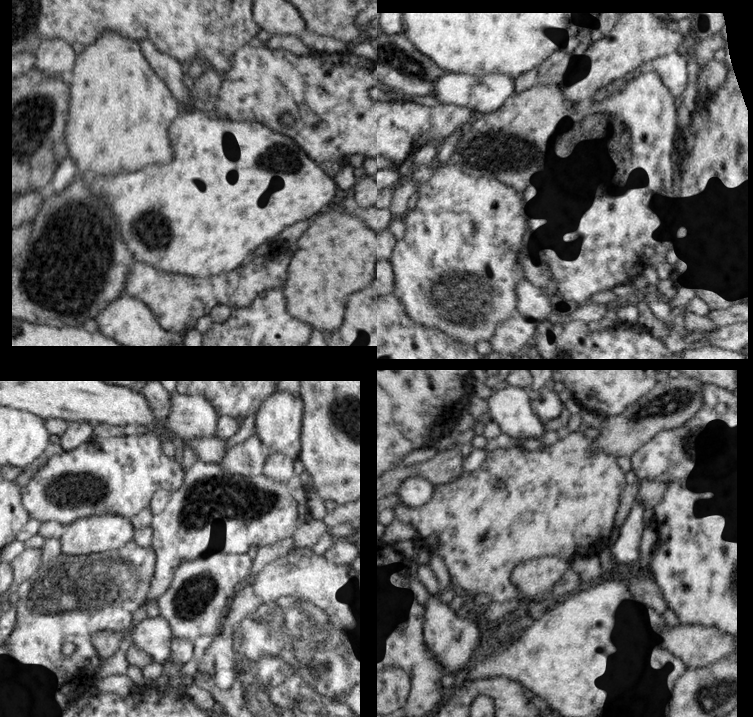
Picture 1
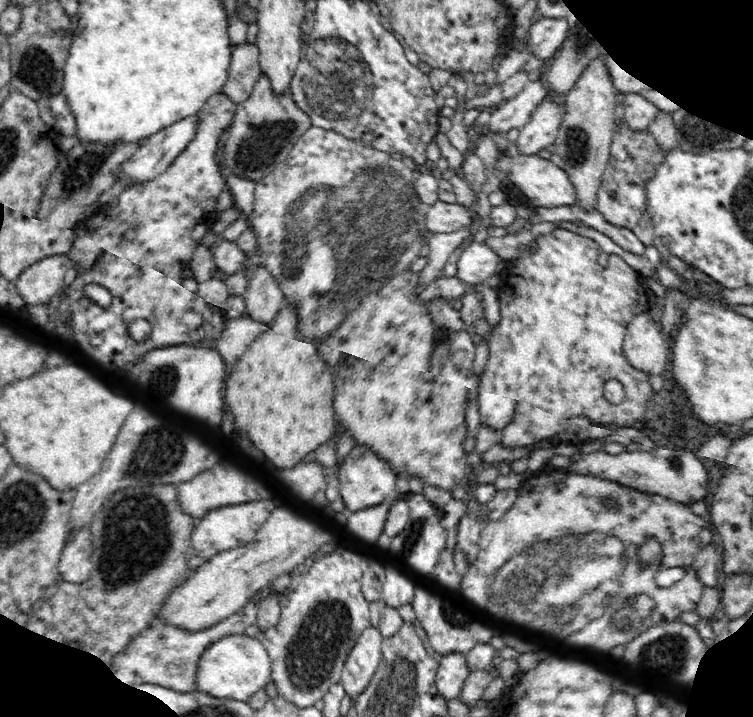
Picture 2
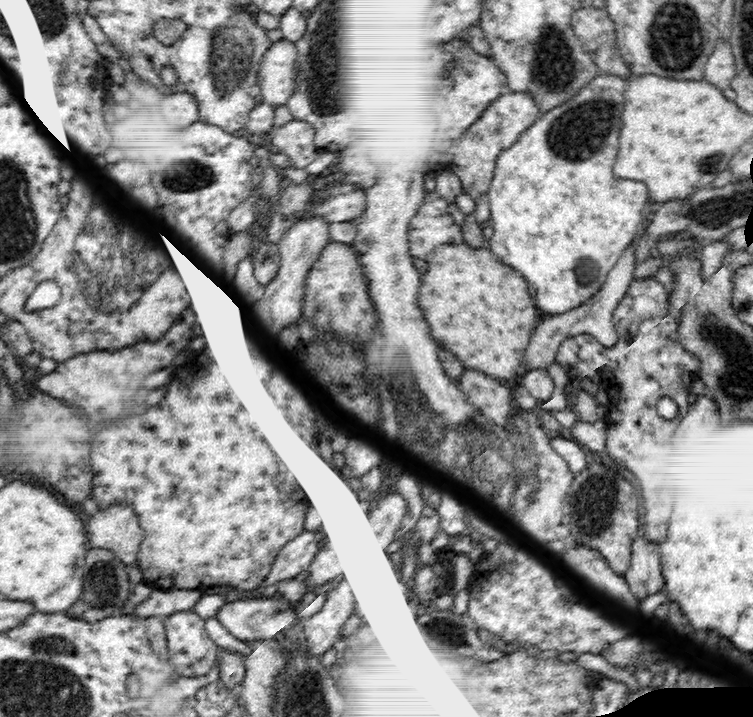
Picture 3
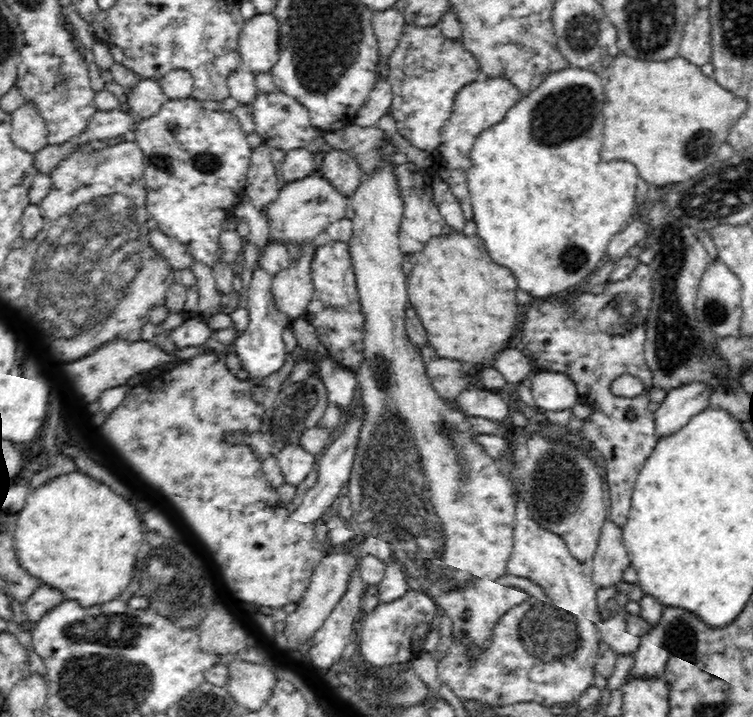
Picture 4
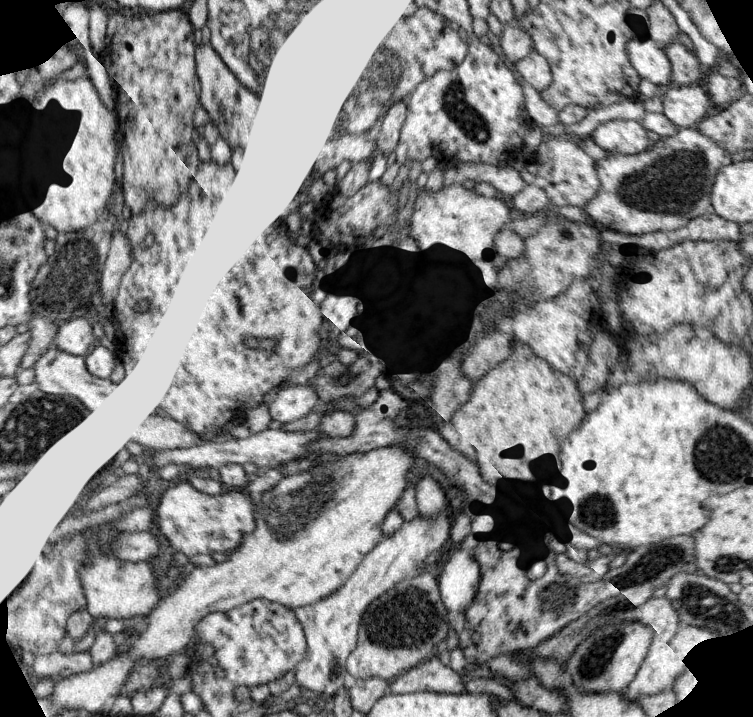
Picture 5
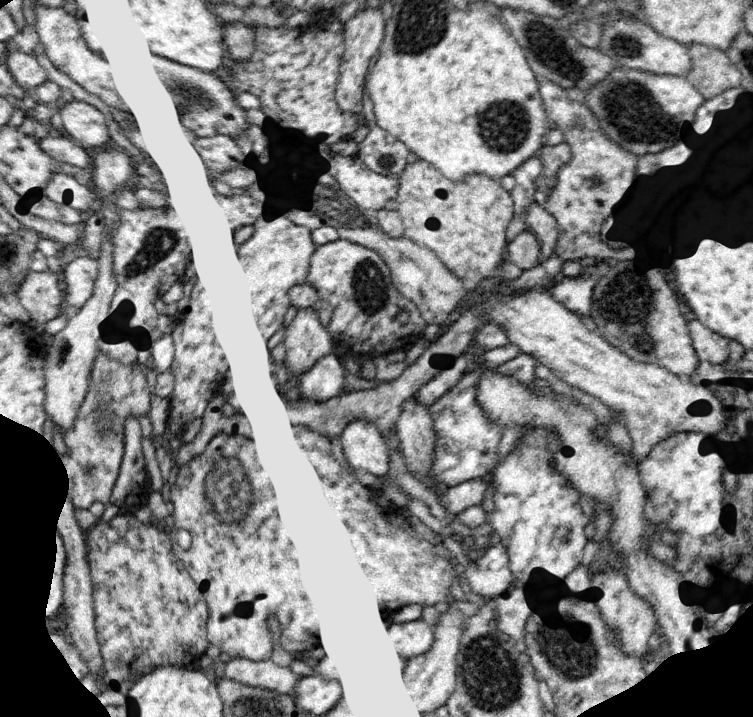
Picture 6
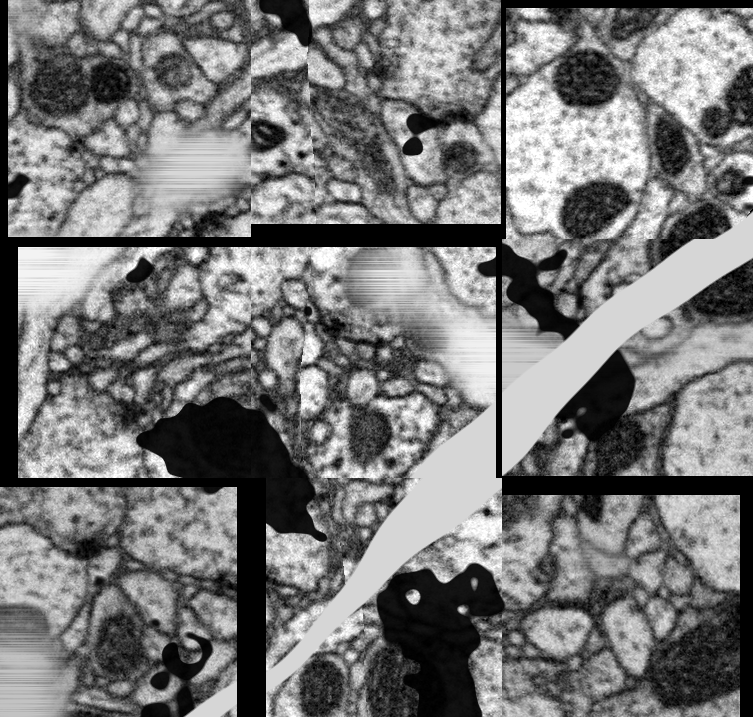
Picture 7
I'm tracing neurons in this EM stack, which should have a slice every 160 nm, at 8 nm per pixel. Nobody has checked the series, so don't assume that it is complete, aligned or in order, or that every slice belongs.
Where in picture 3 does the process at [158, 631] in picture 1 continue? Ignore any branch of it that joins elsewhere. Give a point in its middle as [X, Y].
[180, 110]

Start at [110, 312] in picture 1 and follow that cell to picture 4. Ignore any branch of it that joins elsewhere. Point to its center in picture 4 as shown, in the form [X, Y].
[427, 70]

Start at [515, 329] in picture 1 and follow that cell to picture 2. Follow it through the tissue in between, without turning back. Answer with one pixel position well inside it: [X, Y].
[444, 217]

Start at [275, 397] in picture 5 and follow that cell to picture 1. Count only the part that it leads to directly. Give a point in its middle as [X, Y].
[509, 407]

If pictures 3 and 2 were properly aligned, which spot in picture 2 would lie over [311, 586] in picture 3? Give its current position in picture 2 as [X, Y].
[502, 189]

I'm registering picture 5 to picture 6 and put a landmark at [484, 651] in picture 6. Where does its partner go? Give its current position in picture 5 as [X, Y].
[72, 420]

